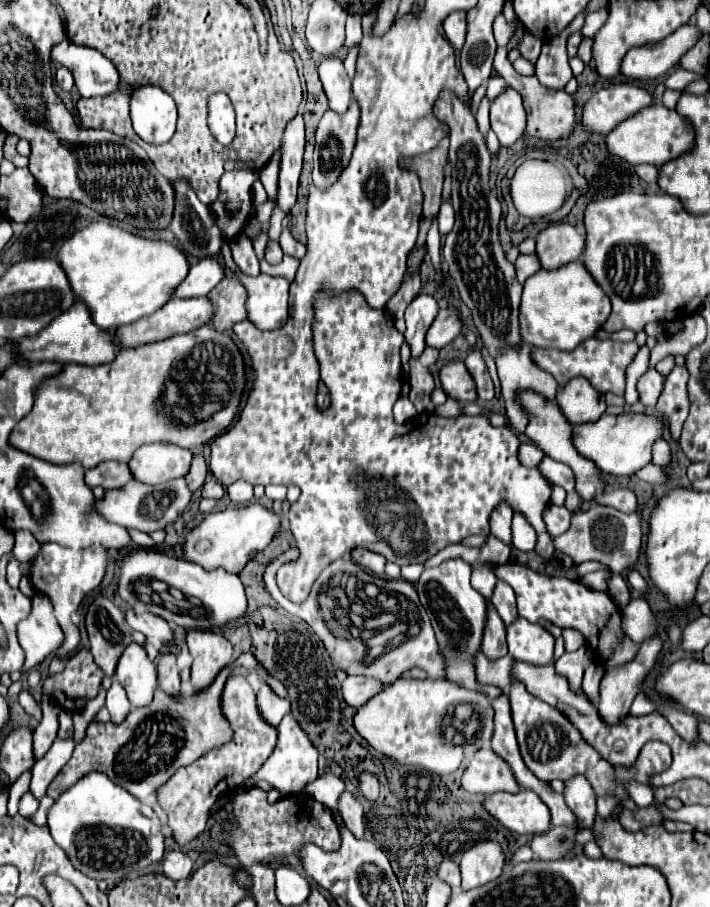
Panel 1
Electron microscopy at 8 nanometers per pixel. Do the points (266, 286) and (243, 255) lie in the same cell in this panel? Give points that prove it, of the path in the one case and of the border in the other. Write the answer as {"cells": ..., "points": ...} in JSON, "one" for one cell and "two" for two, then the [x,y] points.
{"cells":"two","points":[[227,241],[236,265],[246,275],[258,277],[261,272]]}

